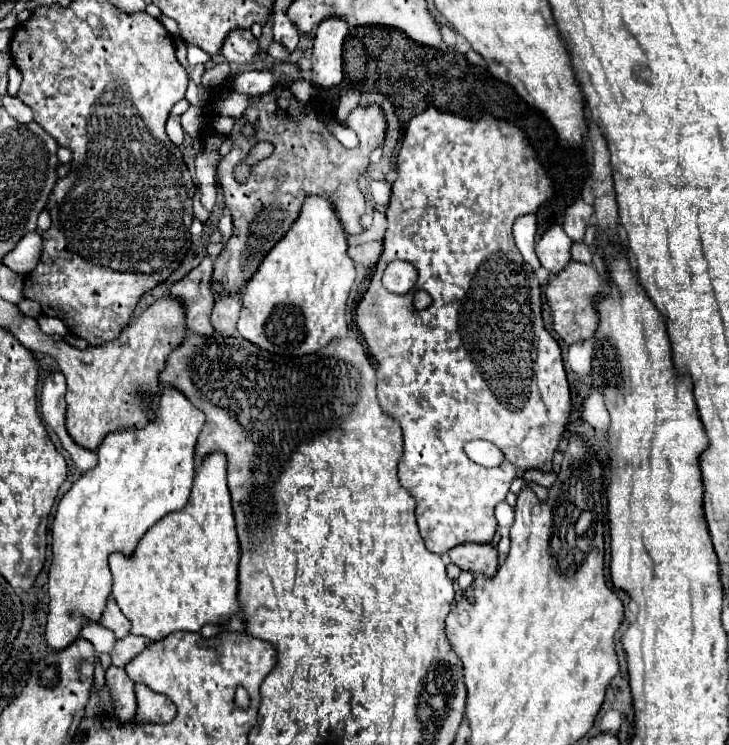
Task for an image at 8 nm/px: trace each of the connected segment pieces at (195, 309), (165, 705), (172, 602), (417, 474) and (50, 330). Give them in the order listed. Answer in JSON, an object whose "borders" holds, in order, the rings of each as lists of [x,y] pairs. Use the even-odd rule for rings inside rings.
{"borders":[[[[202,258],[202,262],[188,272],[182,280],[178,280],[170,294],[178,296],[178,300],[186,306],[186,326],[202,336],[214,336],[216,330],[210,324],[210,312],[214,304],[214,290],[212,290],[212,258]]],[[[136,684],[136,716],[134,722],[150,722],[150,724],[166,724],[176,716],[174,704],[156,692],[150,692],[146,686]]],[[[210,452],[208,456],[202,458],[196,476],[194,476],[194,486],[192,486],[192,494],[188,504],[178,510],[178,512],[170,512],[166,518],[162,518],[160,522],[156,522],[140,540],[140,544],[134,548],[134,552],[130,556],[116,552],[110,556],[110,570],[112,570],[112,596],[116,598],[120,610],[124,612],[124,616],[132,622],[132,634],[140,634],[146,636],[150,640],[162,640],[168,634],[176,632],[176,630],[186,630],[186,632],[200,632],[202,626],[206,624],[222,624],[228,622],[230,616],[234,616],[240,608],[238,600],[236,600],[236,592],[238,592],[238,556],[240,556],[240,546],[238,546],[238,536],[236,536],[236,526],[234,526],[234,514],[232,514],[232,504],[230,504],[230,492],[226,486],[226,454],[224,452]]],[[[426,108],[424,112],[416,114],[404,134],[400,152],[398,152],[398,178],[396,178],[396,186],[392,184],[392,198],[386,210],[386,218],[388,218],[388,230],[384,236],[384,250],[380,254],[380,260],[376,264],[374,276],[366,288],[366,296],[360,300],[358,308],[356,308],[356,324],[358,330],[368,346],[370,356],[376,360],[376,376],[378,376],[378,402],[382,406],[382,410],[392,416],[394,420],[398,420],[400,428],[402,428],[404,441],[404,456],[398,464],[398,480],[400,484],[414,496],[416,500],[416,518],[418,518],[418,528],[420,534],[426,542],[426,548],[434,554],[446,554],[450,548],[464,544],[464,542],[490,542],[494,538],[496,532],[496,518],[494,518],[494,506],[498,502],[502,502],[510,490],[510,482],[516,476],[522,476],[524,470],[528,468],[540,468],[540,470],[550,470],[552,468],[552,456],[558,448],[558,438],[562,436],[566,422],[568,422],[568,414],[570,414],[570,388],[568,388],[568,380],[566,380],[566,372],[564,372],[564,364],[562,364],[562,350],[558,346],[558,342],[554,340],[554,336],[544,328],[542,322],[542,294],[540,294],[540,284],[536,274],[532,272],[532,268],[524,262],[520,250],[516,248],[514,242],[514,234],[512,234],[512,226],[514,220],[522,214],[530,214],[536,212],[548,198],[552,198],[554,194],[554,182],[548,176],[548,170],[538,162],[534,146],[530,144],[530,140],[526,140],[526,134],[516,128],[514,124],[506,122],[506,120],[498,120],[488,112],[482,112],[480,118],[470,120],[452,112],[438,112],[436,108]],[[392,260],[406,260],[412,262],[418,270],[418,282],[416,286],[408,292],[408,294],[392,294],[386,288],[380,288],[380,278],[382,278],[382,270],[386,268],[388,262]],[[418,290],[424,290],[432,296],[432,304],[424,310],[416,310],[414,308],[414,294]],[[470,440],[488,440],[494,442],[502,454],[504,454],[504,462],[508,462],[510,466],[498,466],[498,468],[484,468],[476,462],[472,462],[466,454],[464,454],[464,444]]],[[[40,316],[40,318],[38,318],[38,324],[40,324],[40,328],[42,328],[44,334],[62,334],[62,336],[68,334],[68,328],[66,328],[58,318]]]]}

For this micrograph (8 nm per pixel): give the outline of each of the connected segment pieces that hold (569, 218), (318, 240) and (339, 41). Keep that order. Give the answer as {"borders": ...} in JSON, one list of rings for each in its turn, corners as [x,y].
{"borders":[[[[576,200],[564,214],[564,232],[574,240],[582,240],[584,238],[584,232],[586,232],[586,226],[590,224],[590,218],[594,214],[594,208],[590,204],[586,204],[584,200]]],[[[306,196],[298,220],[290,226],[286,236],[264,256],[258,272],[246,282],[242,294],[242,312],[238,320],[238,332],[252,344],[282,356],[302,356],[324,348],[332,338],[348,336],[348,324],[344,320],[344,306],[348,292],[354,284],[356,270],[348,256],[348,234],[344,232],[338,212],[330,206],[330,200],[318,196]]],[[[328,16],[318,24],[312,48],[312,72],[318,86],[332,88],[344,80],[342,55],[347,34],[348,24],[338,16]]]]}

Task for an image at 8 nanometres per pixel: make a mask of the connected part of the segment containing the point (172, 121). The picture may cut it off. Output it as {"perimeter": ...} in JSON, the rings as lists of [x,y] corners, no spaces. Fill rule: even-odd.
{"perimeter":[[[170,116],[170,118],[168,118],[168,122],[166,122],[166,134],[168,134],[168,138],[170,138],[176,146],[182,144],[182,140],[184,140],[184,130],[182,130],[180,120],[178,120],[176,116]]]}

